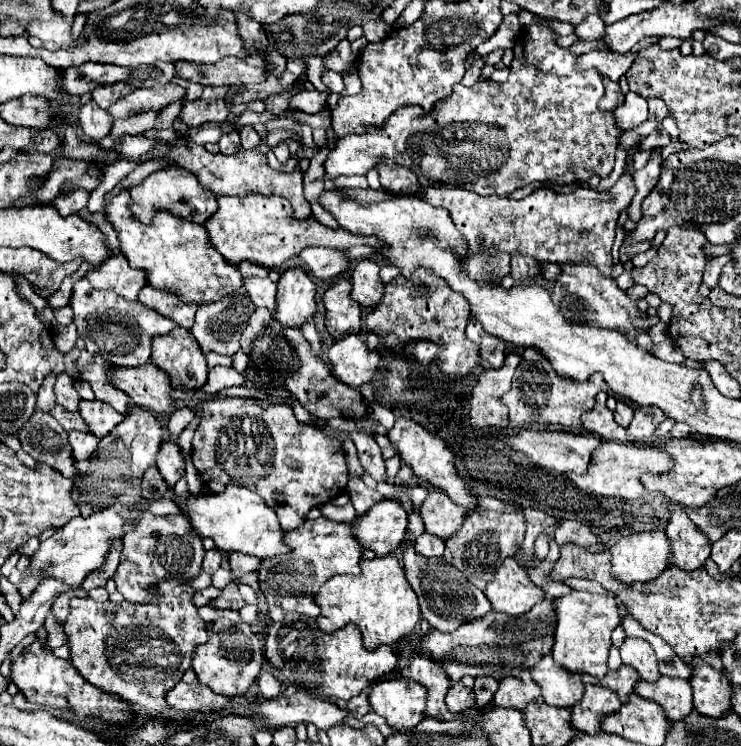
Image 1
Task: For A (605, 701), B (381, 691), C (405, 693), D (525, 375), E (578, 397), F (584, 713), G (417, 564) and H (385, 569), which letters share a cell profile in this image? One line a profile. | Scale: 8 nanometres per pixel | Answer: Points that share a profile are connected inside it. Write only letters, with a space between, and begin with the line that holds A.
A F
B C
D E
G
H

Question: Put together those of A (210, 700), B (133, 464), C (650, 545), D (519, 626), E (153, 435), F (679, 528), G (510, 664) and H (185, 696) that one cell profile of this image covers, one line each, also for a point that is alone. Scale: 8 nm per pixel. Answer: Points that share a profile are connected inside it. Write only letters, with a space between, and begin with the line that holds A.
A H
B E
C
D G
F

